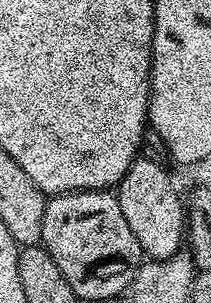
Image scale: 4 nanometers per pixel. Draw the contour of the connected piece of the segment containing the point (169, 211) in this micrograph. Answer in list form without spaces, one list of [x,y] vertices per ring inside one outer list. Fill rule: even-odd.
[[[140,155],[117,186],[121,215],[125,215],[129,231],[137,235],[137,243],[152,261],[169,260],[174,253],[180,252],[185,241],[185,201],[175,194],[171,177],[163,168],[162,164]]]

